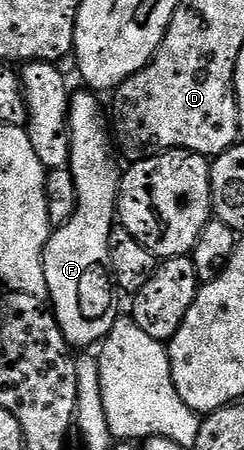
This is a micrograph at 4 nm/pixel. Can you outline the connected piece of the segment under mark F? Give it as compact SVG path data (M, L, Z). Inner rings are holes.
M73 91L68 102L68 132L72 135L72 153L68 162L78 190L78 206L70 222L55 229L44 247L50 308L66 342L76 350L91 349L88 347L106 339L116 324L116 312L112 309L114 281L108 267L108 239L118 220L116 199L120 196L122 175L105 105L104 108L100 105L95 91L83 91Z

